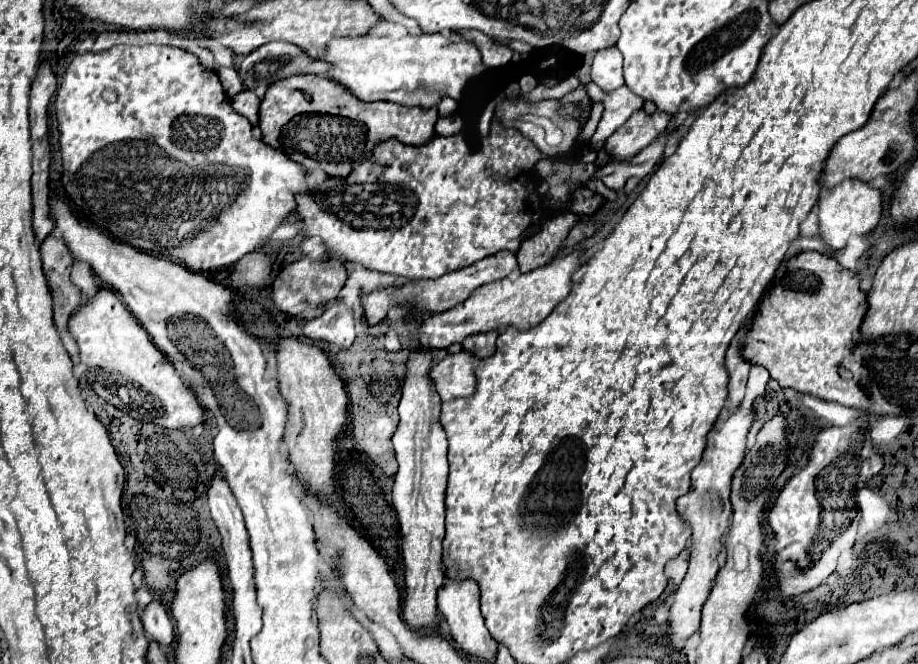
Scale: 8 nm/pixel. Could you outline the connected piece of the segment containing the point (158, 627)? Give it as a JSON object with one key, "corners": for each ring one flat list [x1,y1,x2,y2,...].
{"corners":[[151,600,141,612,141,622,147,638,157,640,161,646,167,646,173,642,173,624,161,602]]}

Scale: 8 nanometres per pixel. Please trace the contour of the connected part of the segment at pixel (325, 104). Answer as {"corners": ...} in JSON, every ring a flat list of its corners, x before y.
{"corners":[[297,74,271,84,261,100,259,128,263,142,283,152,305,170,325,170,329,176,347,178,355,164,373,158,377,144,399,140,401,144,427,144,433,140,437,108,407,108,391,102,363,102,335,80,319,74]]}

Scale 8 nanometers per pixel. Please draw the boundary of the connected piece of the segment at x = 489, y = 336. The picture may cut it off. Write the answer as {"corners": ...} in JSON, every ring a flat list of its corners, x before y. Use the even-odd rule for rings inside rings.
{"corners":[[481,332,481,334,471,334,463,340,463,350,473,352,477,358,489,358,495,354,495,340,497,332]]}

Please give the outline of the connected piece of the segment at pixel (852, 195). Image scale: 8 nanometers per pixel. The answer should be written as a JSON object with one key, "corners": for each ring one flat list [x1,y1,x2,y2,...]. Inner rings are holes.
{"corners":[[859,178,845,180,837,188,833,188,827,198,823,198,819,202,819,232,821,232,821,238,831,248,841,250,841,248,847,246,851,236,869,234,877,226,877,222,881,220,881,212,883,212,883,194,877,188,869,186,867,182,863,182]]}

